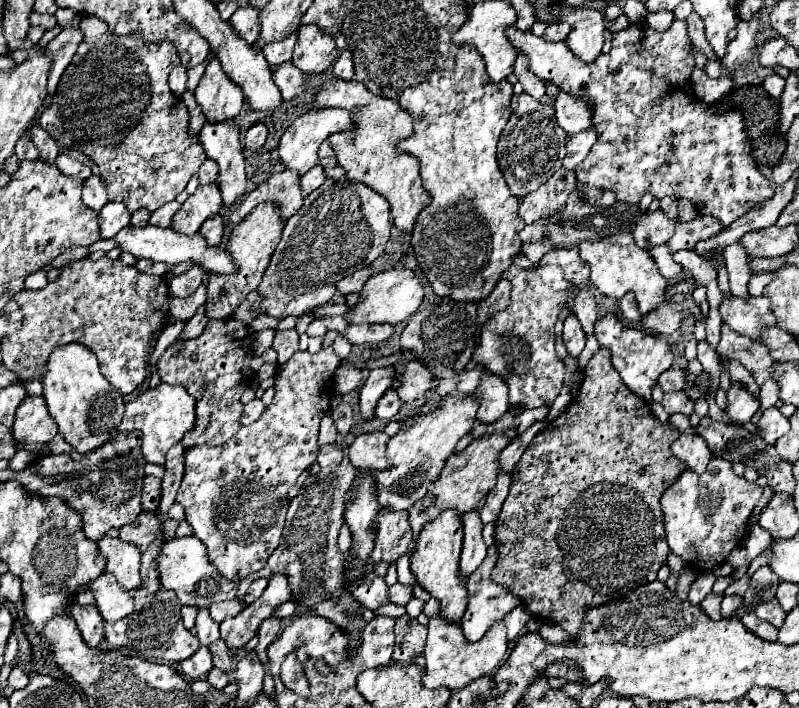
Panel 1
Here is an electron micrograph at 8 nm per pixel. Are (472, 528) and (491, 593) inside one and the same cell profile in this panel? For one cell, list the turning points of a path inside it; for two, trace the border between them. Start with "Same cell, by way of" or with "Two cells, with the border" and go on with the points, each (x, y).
Two cells, with the border (466, 578), (470, 577), (470, 574), (482, 564), (487, 554), (487, 548)

